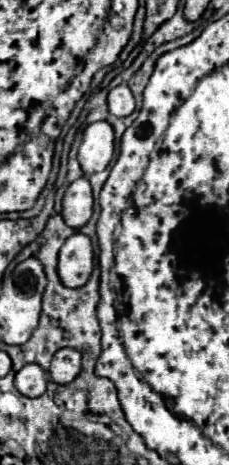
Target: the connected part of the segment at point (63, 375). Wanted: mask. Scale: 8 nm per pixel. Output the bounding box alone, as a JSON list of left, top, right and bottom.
[49,348,81,384]

